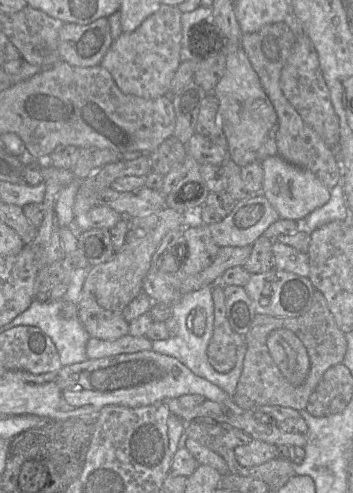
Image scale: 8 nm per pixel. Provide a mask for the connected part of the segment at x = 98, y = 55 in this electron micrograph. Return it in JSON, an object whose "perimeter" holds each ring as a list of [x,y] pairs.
{"perimeter":[[[108,18],[90,24],[64,23],[59,30],[58,50],[61,61],[78,67],[94,67],[113,43]]]}

